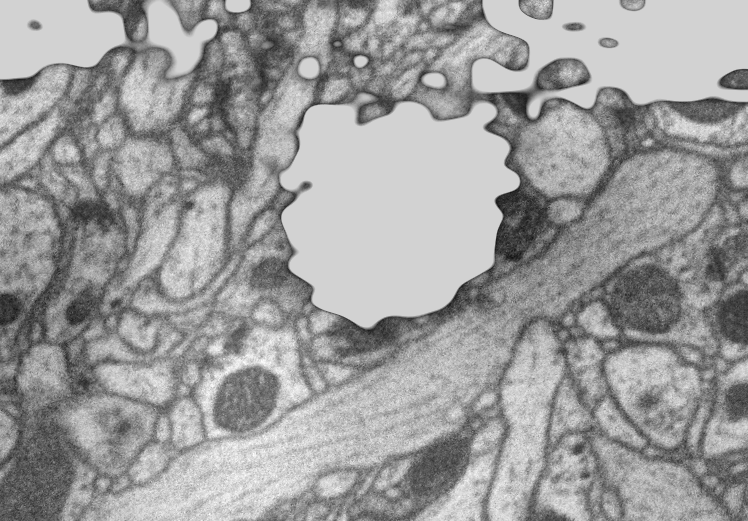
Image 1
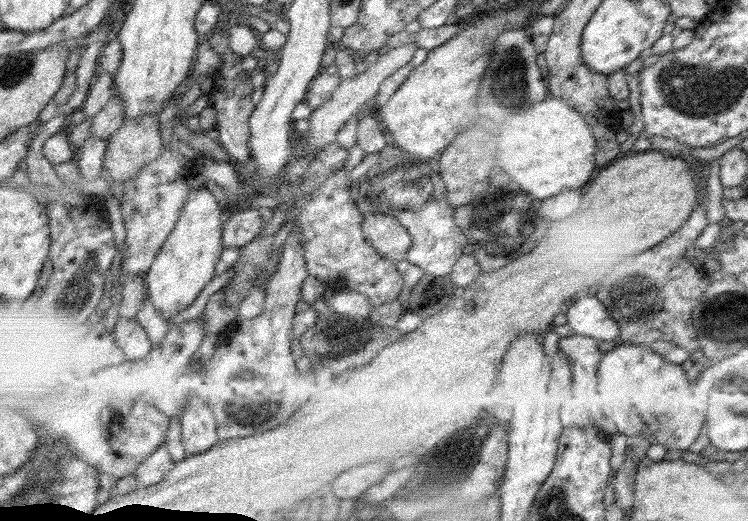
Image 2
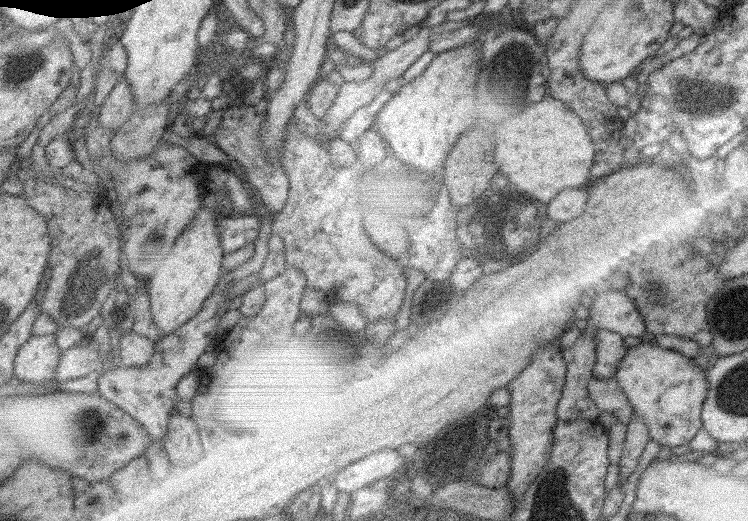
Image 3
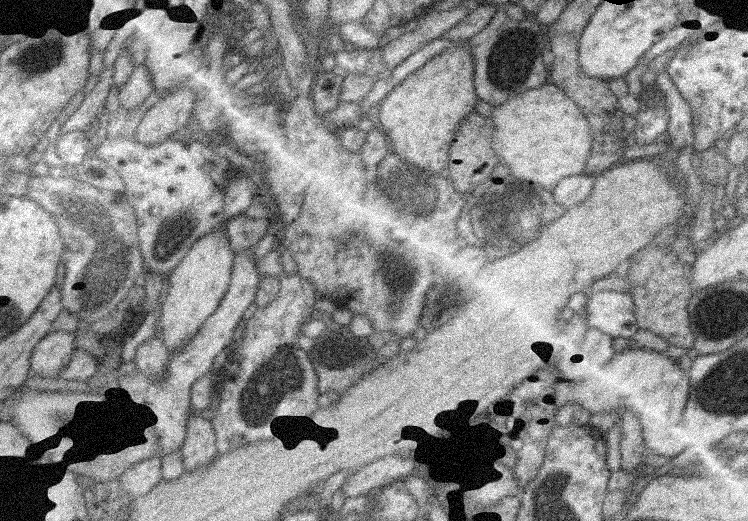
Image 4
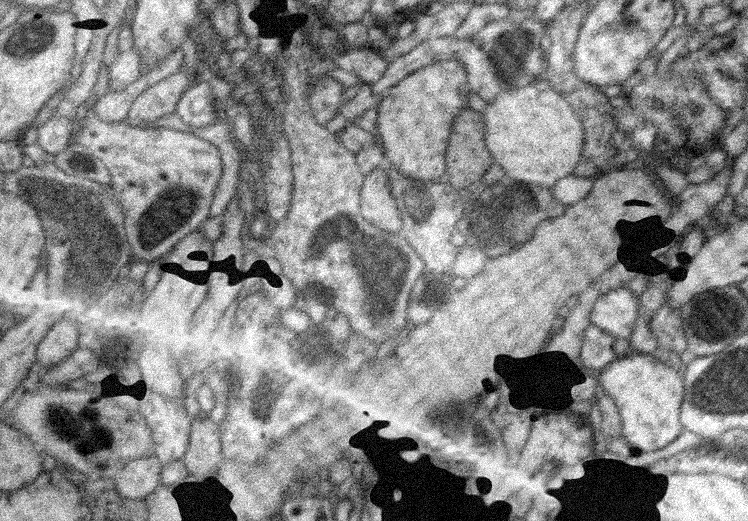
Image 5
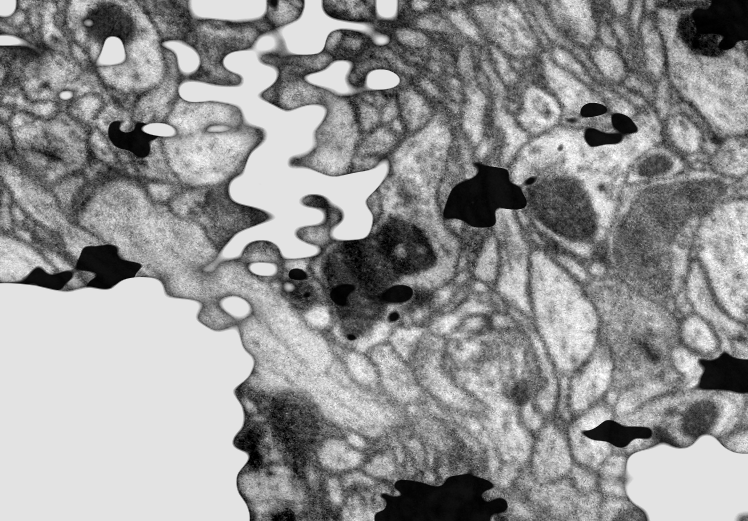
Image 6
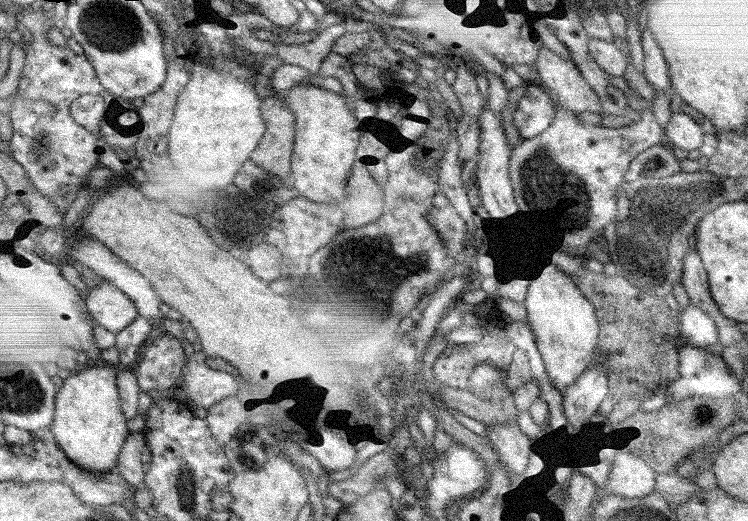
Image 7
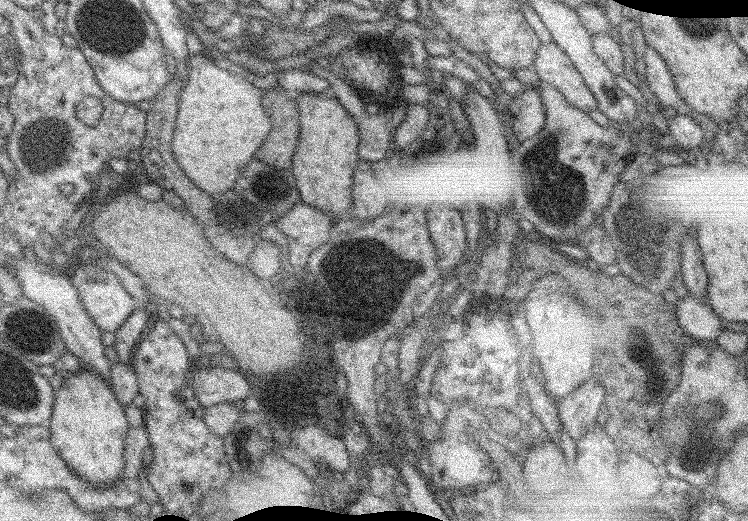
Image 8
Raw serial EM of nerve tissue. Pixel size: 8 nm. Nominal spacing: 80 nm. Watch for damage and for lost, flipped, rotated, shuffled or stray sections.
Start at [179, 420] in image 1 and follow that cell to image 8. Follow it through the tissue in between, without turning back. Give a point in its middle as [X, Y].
[544, 470]

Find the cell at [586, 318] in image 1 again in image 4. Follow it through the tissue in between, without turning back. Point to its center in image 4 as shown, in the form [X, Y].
[613, 313]

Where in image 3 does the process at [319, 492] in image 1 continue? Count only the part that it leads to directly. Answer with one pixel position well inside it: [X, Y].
[377, 465]

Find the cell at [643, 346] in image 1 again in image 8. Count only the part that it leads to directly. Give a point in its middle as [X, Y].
[88, 427]

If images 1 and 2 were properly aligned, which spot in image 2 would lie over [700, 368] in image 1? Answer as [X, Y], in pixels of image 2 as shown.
[689, 369]

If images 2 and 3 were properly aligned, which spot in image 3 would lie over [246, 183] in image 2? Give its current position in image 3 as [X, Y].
[248, 188]

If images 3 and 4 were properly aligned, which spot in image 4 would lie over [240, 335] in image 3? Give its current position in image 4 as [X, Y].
[255, 335]

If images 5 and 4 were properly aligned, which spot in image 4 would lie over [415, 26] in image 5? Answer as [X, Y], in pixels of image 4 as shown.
[418, 24]

